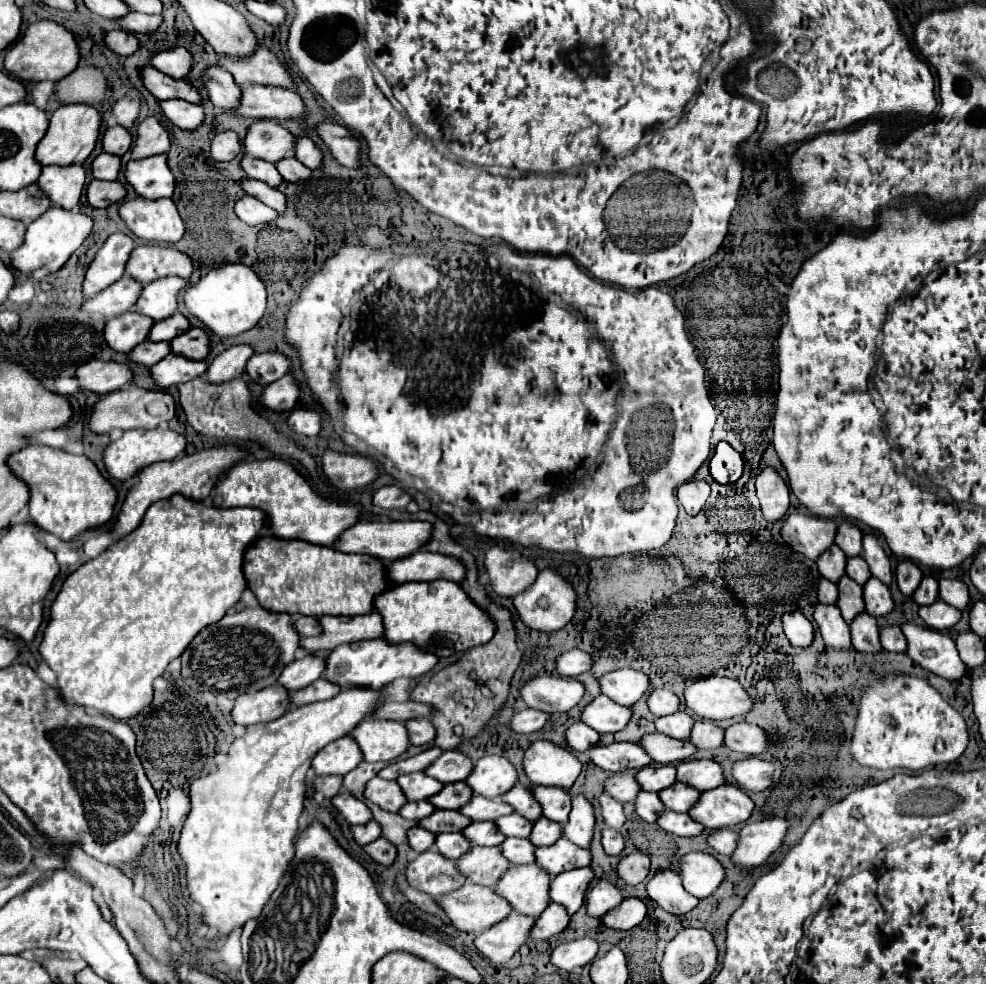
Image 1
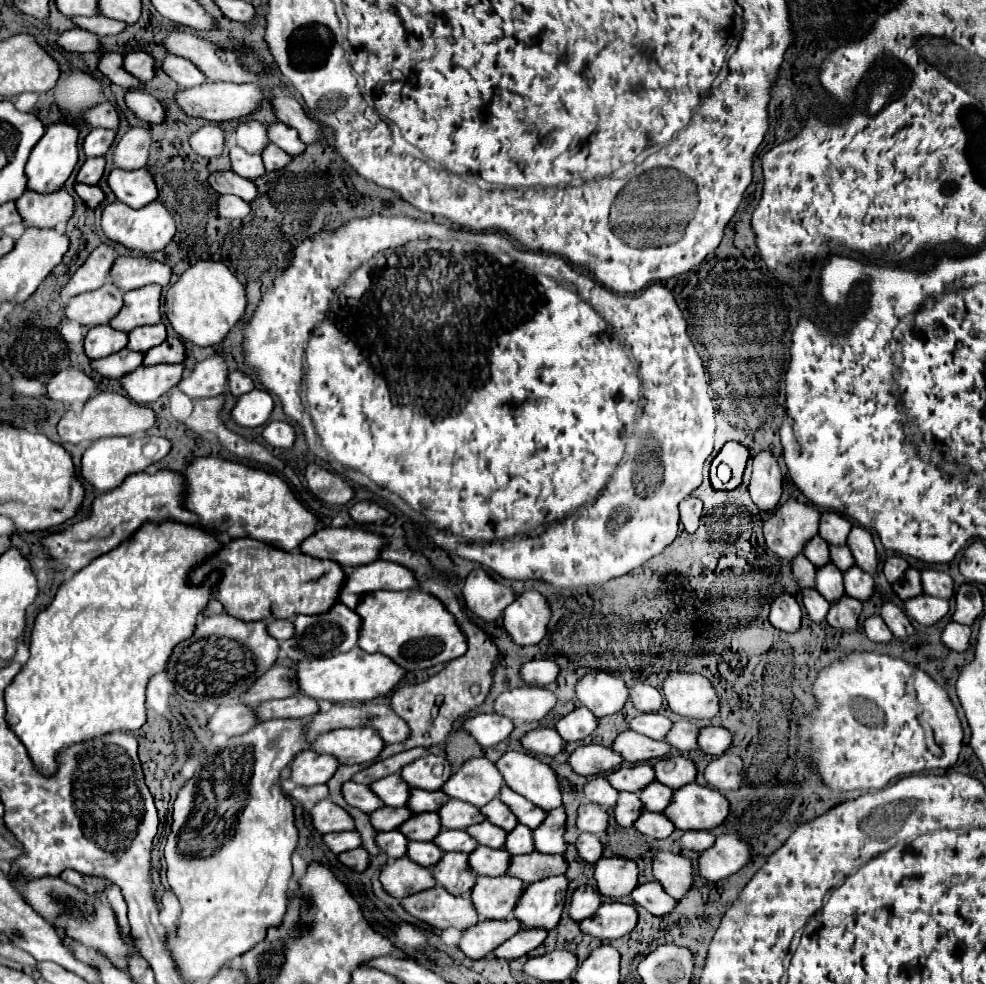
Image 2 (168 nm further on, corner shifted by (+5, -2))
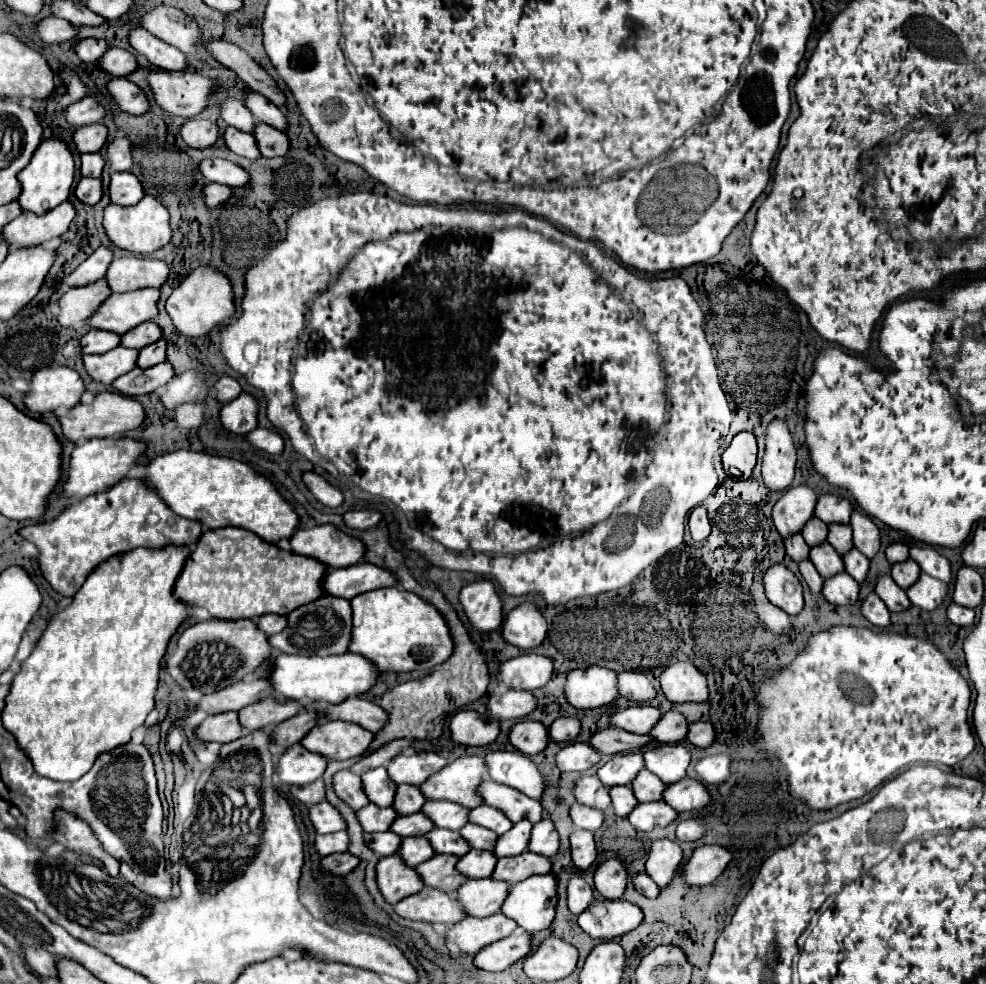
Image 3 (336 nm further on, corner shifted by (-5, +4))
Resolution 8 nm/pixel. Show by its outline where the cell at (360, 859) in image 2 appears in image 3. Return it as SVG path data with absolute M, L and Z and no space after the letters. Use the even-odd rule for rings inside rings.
M342 852L342 854L330 854L326 858L320 860L320 868L332 876L346 876L350 870L354 870L358 866L358 858L348 854L348 852Z

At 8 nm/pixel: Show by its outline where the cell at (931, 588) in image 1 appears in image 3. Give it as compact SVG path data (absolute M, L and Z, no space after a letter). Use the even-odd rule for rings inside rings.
M908 558L904 562L898 562L898 564L892 564L892 570L890 570L894 582L902 588L902 590L908 590L916 580L918 580L918 574L920 574L920 566Z

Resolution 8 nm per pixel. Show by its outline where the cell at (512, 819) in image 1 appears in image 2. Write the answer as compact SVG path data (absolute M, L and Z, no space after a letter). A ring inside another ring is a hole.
M488 820L470 826L468 834L472 834L478 840L478 844L484 844L490 848L502 848L506 842L506 836L508 836L506 830L500 830L500 826L492 826L492 822L488 822Z

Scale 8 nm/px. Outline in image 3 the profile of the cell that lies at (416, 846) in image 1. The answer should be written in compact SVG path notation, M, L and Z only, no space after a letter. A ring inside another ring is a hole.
M376 832L376 834L366 834L366 844L370 844L372 852L378 856L390 856L398 852L400 846L400 836L394 832Z

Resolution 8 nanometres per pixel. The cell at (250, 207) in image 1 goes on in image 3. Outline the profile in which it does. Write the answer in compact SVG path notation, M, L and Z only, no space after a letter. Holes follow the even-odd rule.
M210 182L210 184L204 186L202 194L204 194L206 206L208 206L208 208L216 208L216 206L224 204L224 202L232 196L232 190L230 190L228 186L224 186L224 184L214 184L214 182Z

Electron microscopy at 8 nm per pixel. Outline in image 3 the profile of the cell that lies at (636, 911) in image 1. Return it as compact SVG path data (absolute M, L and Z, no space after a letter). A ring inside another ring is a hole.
M594 900L578 916L578 924L596 940L614 940L638 928L642 918L642 910L626 900Z

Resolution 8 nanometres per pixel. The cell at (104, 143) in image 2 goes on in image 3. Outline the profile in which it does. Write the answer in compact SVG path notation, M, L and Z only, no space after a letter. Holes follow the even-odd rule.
M88 124L88 126L80 126L74 134L72 134L72 142L76 146L78 154L84 152L98 152L104 142L106 142L106 126L102 124Z

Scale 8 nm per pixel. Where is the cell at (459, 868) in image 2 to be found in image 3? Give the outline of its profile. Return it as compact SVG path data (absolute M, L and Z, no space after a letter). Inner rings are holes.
M432 856L430 860L426 860L424 864L416 866L416 872L420 876L420 880L424 880L426 886L430 888L438 888L446 894L454 894L458 890L458 886L466 880L458 870L456 870L456 856Z

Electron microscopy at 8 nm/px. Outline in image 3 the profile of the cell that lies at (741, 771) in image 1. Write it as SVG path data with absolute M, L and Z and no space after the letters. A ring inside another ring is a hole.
M726 754L706 756L696 764L696 774L706 784L722 784L730 776L730 758Z

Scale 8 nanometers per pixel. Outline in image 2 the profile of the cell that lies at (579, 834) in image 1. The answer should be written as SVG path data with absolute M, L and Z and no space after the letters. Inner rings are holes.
M564 806L550 810L548 818L534 830L536 850L544 852L544 854L564 854L566 852L564 830L566 830Z

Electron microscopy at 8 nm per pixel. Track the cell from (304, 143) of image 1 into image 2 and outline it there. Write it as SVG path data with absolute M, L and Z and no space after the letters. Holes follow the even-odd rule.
M278 122L278 124L272 124L272 126L268 128L268 138L270 138L272 144L276 144L278 148L282 148L282 150L284 150L286 154L290 154L292 158L300 156L300 154L304 152L304 148L306 148L306 144L300 142L296 130L292 130L290 126L284 126L284 124L280 124L280 122Z

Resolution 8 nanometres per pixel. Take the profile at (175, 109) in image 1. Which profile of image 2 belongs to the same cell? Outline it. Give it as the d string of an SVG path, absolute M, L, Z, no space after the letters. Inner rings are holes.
M130 90L126 94L126 106L136 114L140 116L142 120L146 122L164 122L166 120L166 108L160 104L160 100L156 100L152 94L148 92L142 92L142 90Z

